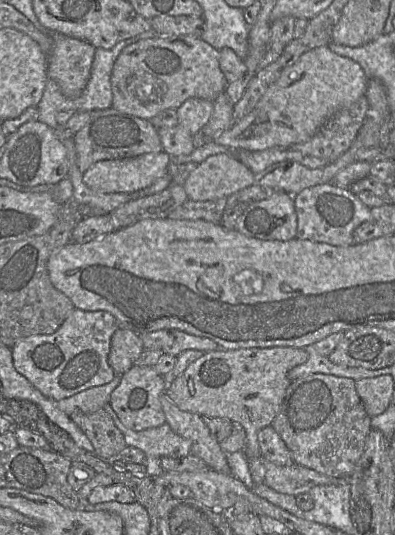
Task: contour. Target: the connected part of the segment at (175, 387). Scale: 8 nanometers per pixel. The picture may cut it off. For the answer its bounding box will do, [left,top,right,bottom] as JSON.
[167,347,309,485]

